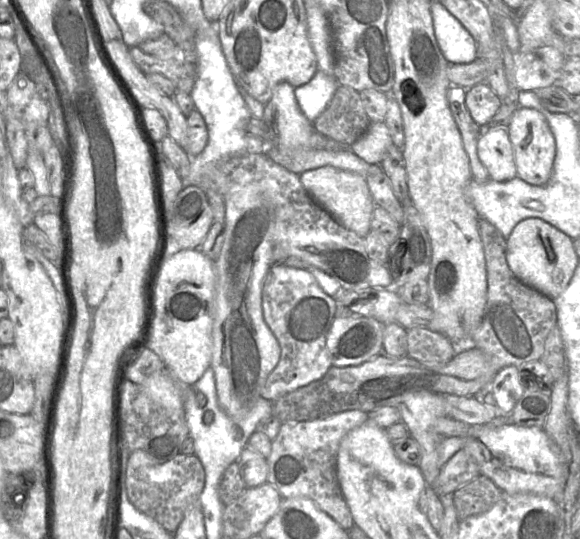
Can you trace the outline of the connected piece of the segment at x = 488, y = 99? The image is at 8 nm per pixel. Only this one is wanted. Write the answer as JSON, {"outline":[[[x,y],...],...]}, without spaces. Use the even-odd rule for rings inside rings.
{"outline":[[[487,83],[466,89],[466,104],[477,124],[489,123],[502,106],[502,100]]]}

